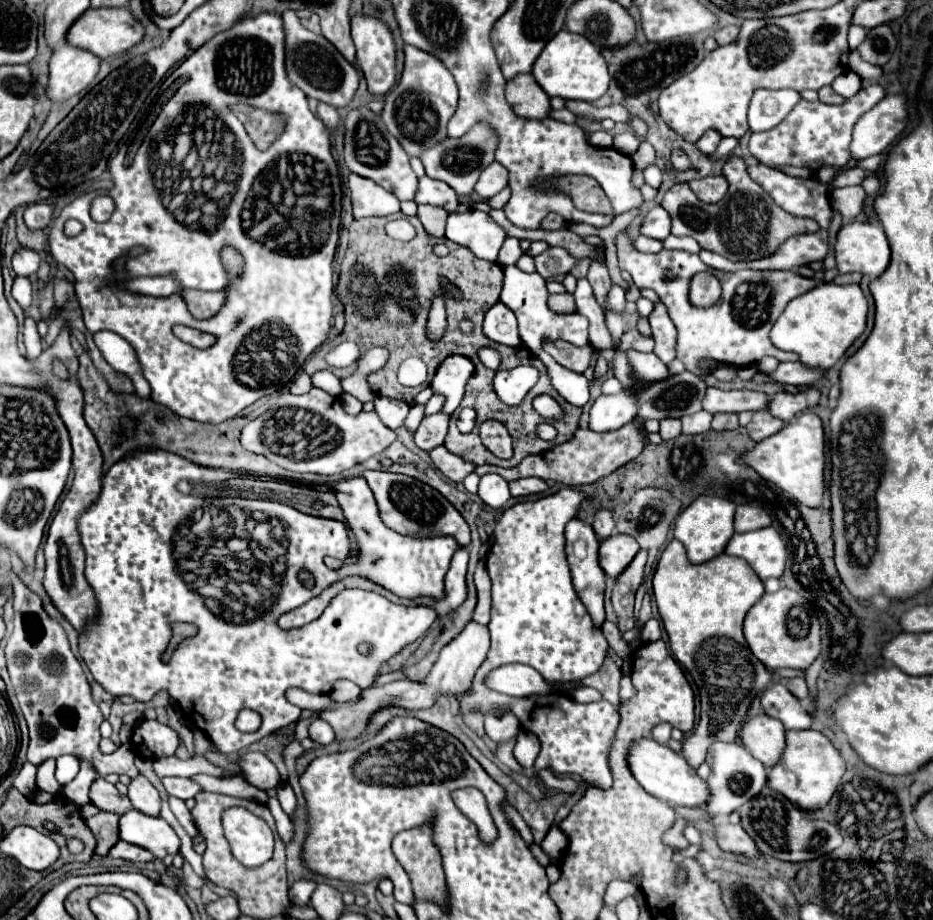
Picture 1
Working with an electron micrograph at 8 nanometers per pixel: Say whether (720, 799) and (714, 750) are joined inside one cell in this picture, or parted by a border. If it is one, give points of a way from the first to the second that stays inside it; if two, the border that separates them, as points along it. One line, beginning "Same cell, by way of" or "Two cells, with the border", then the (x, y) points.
Same cell, by way of (720, 775)

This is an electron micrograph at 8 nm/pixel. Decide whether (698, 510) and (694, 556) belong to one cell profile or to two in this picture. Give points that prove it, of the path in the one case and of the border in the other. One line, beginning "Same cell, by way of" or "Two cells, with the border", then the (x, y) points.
Same cell, by way of (702, 541), (692, 550)

